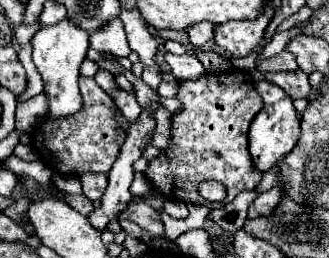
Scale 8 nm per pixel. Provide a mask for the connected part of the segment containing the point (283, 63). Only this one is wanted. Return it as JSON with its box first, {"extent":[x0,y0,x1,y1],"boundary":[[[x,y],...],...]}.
{"extent":[257,50,299,74],"boundary":[[[283,50],[273,58],[257,62],[257,70],[261,74],[267,74],[267,72],[293,72],[293,70],[299,70],[299,66],[293,60],[293,56],[287,50]]]}

